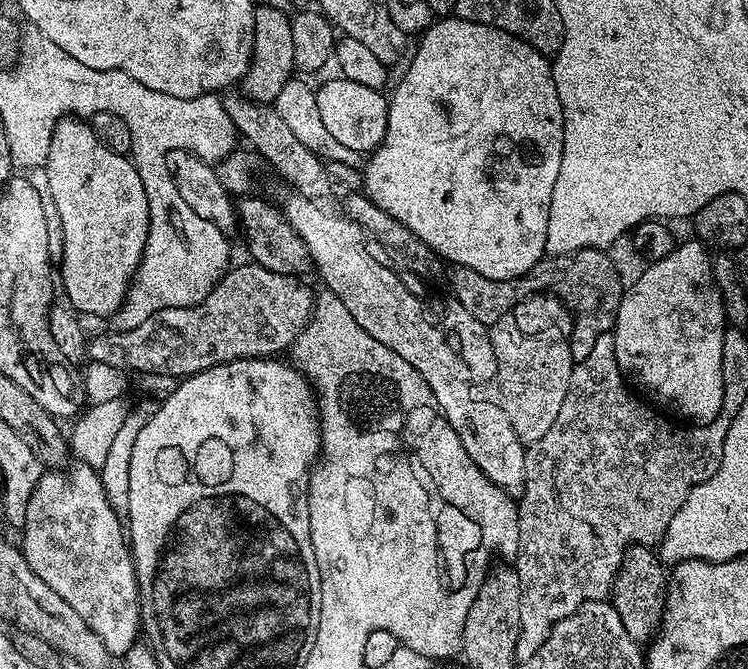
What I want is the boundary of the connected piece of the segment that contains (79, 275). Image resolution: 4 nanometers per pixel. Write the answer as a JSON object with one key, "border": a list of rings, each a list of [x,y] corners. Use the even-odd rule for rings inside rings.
{"border":[[[65,118],[56,123],[50,138],[50,154],[42,176],[62,222],[64,254],[58,264],[58,280],[64,283],[67,303],[80,314],[115,317],[128,295],[136,267],[144,257],[148,237],[146,190],[142,190],[142,178],[138,178],[135,164],[127,155],[120,155],[101,142],[91,123],[80,118]]]}

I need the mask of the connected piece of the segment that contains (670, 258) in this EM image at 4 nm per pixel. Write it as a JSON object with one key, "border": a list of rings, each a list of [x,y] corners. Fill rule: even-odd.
{"border":[[[695,238],[677,243],[666,258],[651,261],[645,267],[648,269],[627,285],[614,329],[621,373],[632,375],[657,409],[673,412],[668,414],[693,425],[718,418],[724,397],[722,342],[726,321],[720,291],[712,279],[712,261],[709,249]]]}

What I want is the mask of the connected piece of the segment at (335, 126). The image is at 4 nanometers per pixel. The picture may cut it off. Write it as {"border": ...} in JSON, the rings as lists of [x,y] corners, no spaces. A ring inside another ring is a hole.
{"border":[[[343,78],[335,79],[328,80],[321,88],[319,86],[315,89],[318,114],[322,116],[322,123],[336,141],[342,142],[343,145],[361,154],[371,154],[380,145],[386,134],[389,97],[379,88],[362,86],[359,82],[350,82]]]}

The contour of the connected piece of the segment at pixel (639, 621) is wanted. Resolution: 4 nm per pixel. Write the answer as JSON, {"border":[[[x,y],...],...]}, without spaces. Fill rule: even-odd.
{"border":[[[633,544],[624,553],[624,561],[612,580],[610,603],[618,610],[626,634],[637,642],[648,642],[655,637],[664,614],[664,593],[666,591],[666,568],[659,555],[649,545]]]}

